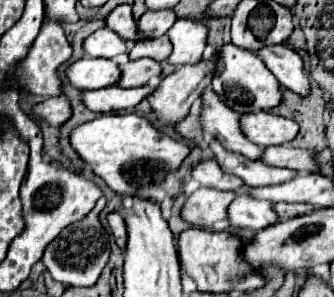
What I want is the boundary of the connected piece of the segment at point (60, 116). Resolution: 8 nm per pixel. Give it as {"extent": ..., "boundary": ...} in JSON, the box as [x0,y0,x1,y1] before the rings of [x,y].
{"extent":[34,95,72,127],"boundary":[[[60,95],[60,97],[50,97],[46,99],[44,103],[36,105],[34,109],[34,115],[38,119],[46,119],[48,125],[54,125],[54,127],[60,127],[66,123],[66,119],[72,115],[72,107],[68,103],[68,97]]]}

